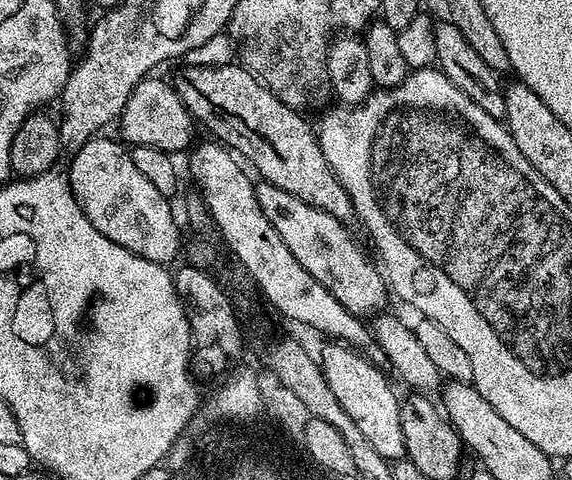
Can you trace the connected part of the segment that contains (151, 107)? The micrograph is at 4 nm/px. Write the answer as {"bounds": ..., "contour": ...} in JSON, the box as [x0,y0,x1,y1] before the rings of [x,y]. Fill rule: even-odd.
{"bounds":[121,74,196,154],"contour":[[[158,74],[144,77],[132,90],[132,94],[121,105],[121,108],[123,136],[121,139],[127,145],[152,146],[156,150],[179,154],[178,152],[182,151],[185,153],[195,143],[196,121],[184,106],[180,94],[169,79],[161,80]]]}

